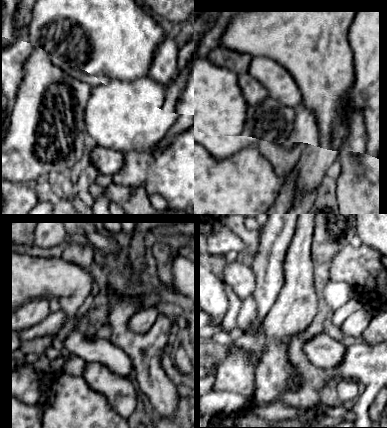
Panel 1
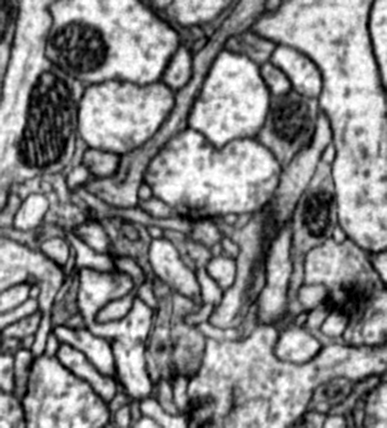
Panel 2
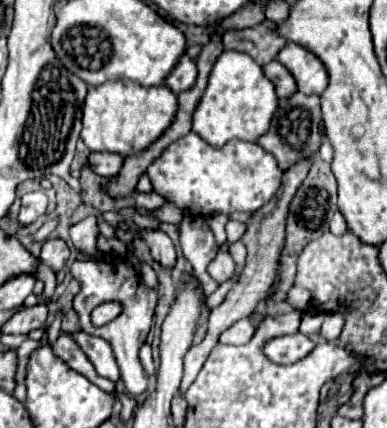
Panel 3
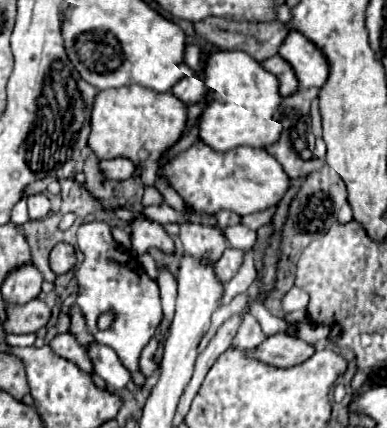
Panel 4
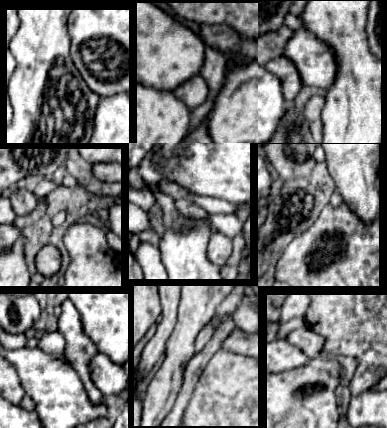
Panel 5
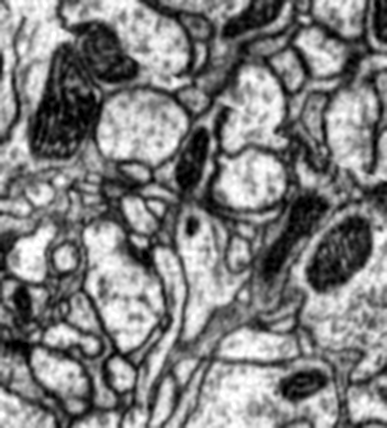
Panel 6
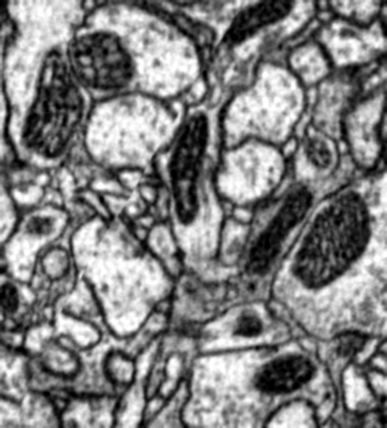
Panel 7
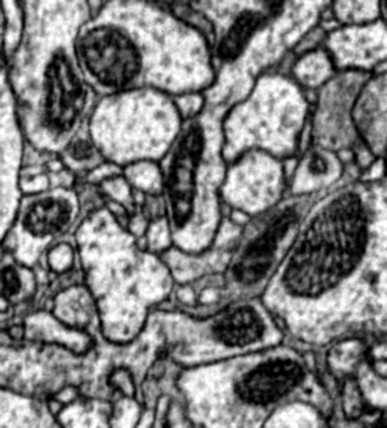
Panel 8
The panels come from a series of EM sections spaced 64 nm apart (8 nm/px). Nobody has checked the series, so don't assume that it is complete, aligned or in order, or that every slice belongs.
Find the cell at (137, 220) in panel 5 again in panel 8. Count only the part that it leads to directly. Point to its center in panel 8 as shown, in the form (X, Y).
(118, 189)

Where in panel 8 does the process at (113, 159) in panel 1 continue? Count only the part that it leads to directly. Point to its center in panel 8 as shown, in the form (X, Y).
(145, 175)

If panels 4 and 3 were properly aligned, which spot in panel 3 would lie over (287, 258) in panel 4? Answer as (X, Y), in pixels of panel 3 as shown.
(281, 254)

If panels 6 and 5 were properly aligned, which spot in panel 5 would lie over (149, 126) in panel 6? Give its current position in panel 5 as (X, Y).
(148, 125)

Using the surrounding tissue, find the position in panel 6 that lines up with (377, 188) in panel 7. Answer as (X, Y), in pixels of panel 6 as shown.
(381, 199)

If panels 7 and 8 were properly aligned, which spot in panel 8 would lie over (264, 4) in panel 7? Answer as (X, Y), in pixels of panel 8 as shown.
(260, 12)

